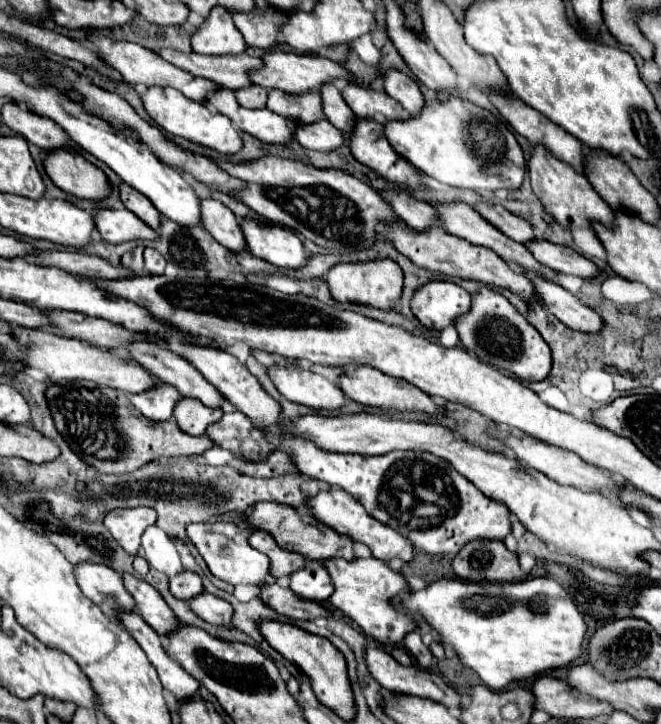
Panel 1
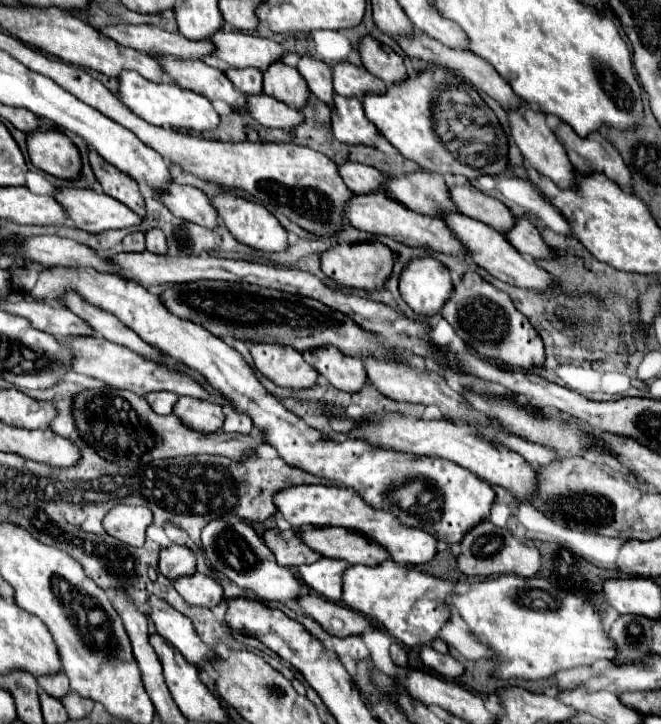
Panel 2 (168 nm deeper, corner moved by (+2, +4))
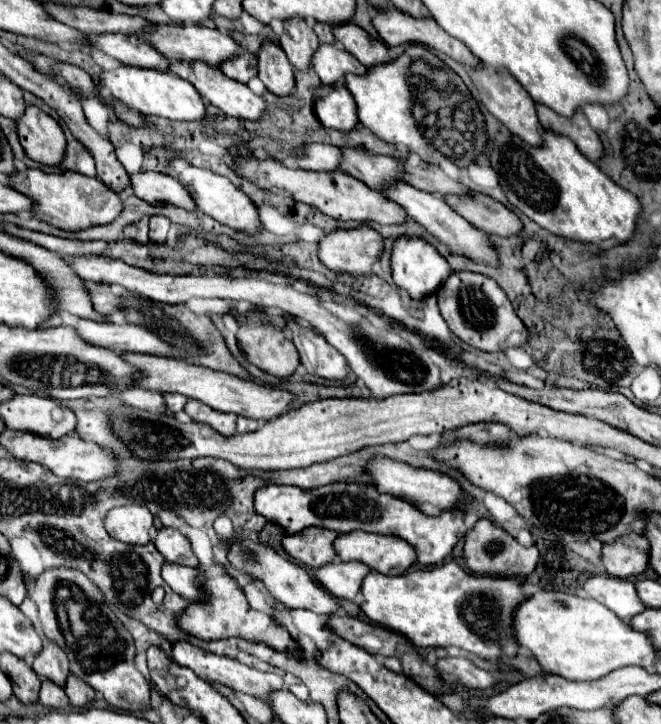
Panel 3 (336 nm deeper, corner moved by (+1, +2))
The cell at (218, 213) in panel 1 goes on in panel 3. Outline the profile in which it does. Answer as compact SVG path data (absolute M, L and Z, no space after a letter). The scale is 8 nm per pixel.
M140 172L130 176L132 190L148 204L172 204L188 212L196 210L196 202L188 196L188 190L172 176L158 172Z

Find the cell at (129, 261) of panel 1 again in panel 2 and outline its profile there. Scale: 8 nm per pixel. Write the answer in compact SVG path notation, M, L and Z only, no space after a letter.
M133 232L123 238L123 248L127 252L143 252L145 248L145 232Z

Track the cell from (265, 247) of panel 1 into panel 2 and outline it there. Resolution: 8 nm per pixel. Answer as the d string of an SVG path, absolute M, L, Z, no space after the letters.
M229 192L213 196L211 204L213 204L213 208L217 210L217 216L223 220L225 228L233 234L235 240L239 240L239 242L243 242L251 248L265 250L265 252L281 252L281 250L287 248L285 228L279 224L279 220L263 204L247 200L247 198L237 196L237 194L229 194Z

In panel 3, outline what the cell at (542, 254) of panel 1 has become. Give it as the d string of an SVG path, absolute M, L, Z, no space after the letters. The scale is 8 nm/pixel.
M472 192L470 196L446 196L446 202L470 224L488 232L490 236L508 238L520 234L520 218L486 194Z

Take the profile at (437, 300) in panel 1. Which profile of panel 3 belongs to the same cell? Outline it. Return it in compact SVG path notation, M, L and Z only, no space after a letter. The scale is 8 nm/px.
M402 236L394 244L394 252L392 252L392 274L394 274L396 286L402 288L402 290L406 290L412 300L424 300L426 296L434 294L438 288L442 288L444 280L452 274L452 268L438 254L438 250L434 246L430 246L428 242L424 242L420 238L404 238Z

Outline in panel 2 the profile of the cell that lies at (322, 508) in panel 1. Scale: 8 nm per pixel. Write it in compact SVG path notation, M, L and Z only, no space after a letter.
M289 486L285 490L275 492L275 506L281 516L293 526L343 526L351 528L371 540L379 542L385 550L389 550L391 558L399 564L425 564L429 562L439 548L439 540L433 534L427 534L421 528L409 528L401 524L391 512L377 510L367 506L363 498L353 488L347 486Z

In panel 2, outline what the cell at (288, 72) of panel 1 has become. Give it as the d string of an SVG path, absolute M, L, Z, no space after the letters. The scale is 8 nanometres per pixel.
M219 30L219 34L211 36L211 42L215 46L215 52L205 56L203 62L223 72L231 68L247 68L247 66L267 70L271 62L283 60L283 46L267 38L259 38L243 32Z

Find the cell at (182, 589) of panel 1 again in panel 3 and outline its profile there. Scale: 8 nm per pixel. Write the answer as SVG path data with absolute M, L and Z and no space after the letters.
M162 528L158 532L158 538L154 540L158 552L164 556L166 562L172 562L172 564L184 564L184 566L190 566L190 568L196 568L198 566L198 558L194 556L192 548L190 548L190 542L184 534L180 534L178 530L174 528Z

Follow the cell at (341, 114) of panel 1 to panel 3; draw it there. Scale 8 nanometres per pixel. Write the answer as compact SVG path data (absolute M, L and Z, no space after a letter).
M292 18L284 22L284 34L280 36L280 44L296 70L304 72L312 68L312 56L318 48L318 38L302 18Z

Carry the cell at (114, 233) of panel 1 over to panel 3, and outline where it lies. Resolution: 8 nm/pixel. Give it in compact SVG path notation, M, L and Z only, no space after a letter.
M26 170L26 172L16 172L10 176L10 186L20 190L22 194L30 196L36 202L38 214L42 218L62 230L84 230L100 224L110 224L120 216L120 210L124 210L122 198L106 188L98 178L88 178L84 174L76 172L42 172L42 170Z

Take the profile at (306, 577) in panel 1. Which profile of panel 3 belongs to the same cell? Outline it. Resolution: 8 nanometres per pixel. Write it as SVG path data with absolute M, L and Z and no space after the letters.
M330 562L314 570L314 578L338 600L354 600L370 568L362 562Z

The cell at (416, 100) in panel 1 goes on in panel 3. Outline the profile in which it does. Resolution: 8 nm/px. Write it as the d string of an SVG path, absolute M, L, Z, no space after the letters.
M342 24L334 28L336 40L344 44L344 48L356 56L366 68L372 68L376 64L386 64L392 62L394 58L388 54L388 48L384 42L372 38L366 30L362 30L356 24Z

